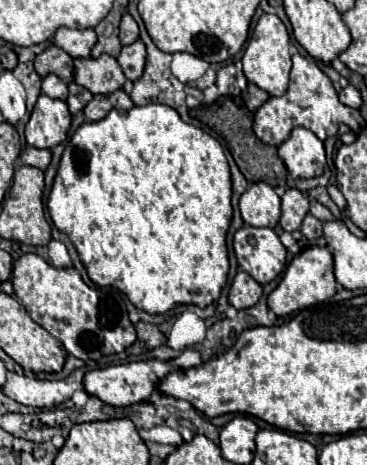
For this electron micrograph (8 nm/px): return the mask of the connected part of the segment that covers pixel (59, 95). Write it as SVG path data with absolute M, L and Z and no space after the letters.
M47 75L43 77L43 93L53 97L53 99L67 99L69 91L67 91L67 85L63 79L59 79L57 75Z

